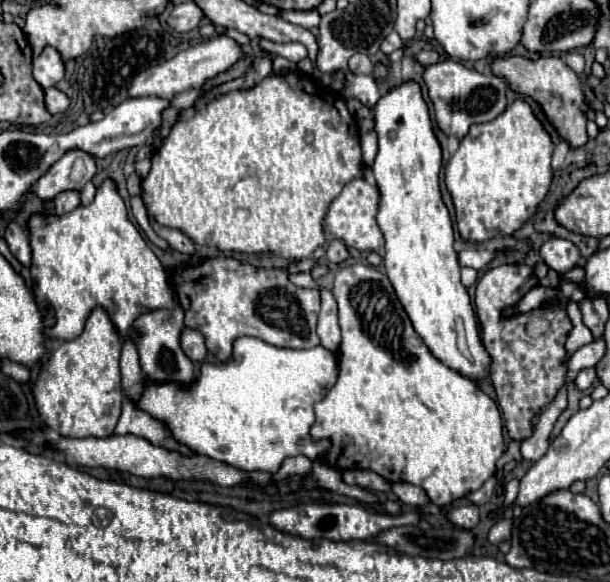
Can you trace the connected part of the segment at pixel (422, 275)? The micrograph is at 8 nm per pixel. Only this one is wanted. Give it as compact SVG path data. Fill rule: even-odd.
M399 84L377 102L373 114L379 152L371 172L381 192L377 224L385 236L383 262L387 276L429 352L465 378L487 380L493 360L479 336L471 298L459 278L457 252L453 250L453 226L439 192L441 148L433 134L419 84ZM457 320L463 324L471 358L463 356L457 348Z

